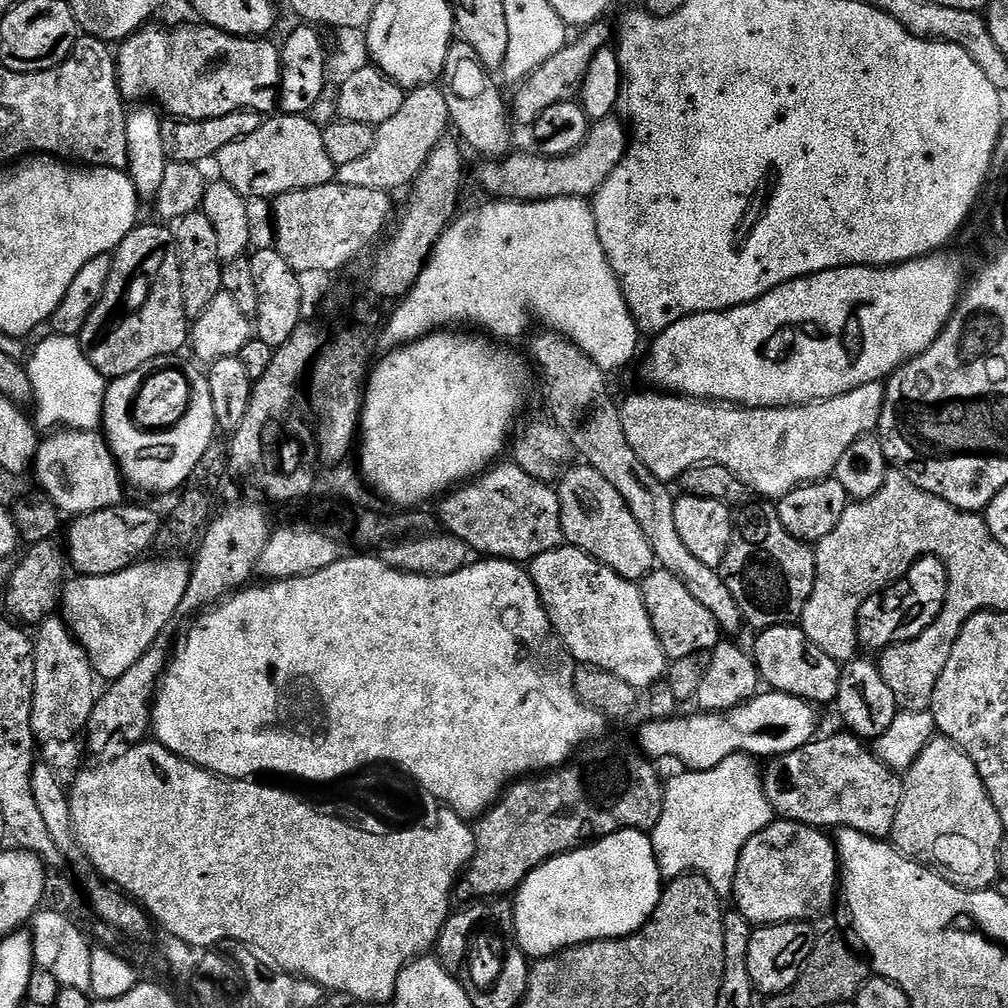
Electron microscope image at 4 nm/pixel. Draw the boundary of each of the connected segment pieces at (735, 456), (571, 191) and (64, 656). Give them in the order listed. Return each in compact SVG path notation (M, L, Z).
M880 382L863 384L829 400L798 404L790 408L742 408L651 390L652 392L640 392L637 396L630 397L625 404L619 405L619 410L622 430L626 430L626 438L630 446L634 446L634 454L642 458L645 466L658 479L676 482L683 472L694 466L717 464L726 466L726 470L734 470L734 474L738 474L738 478L742 478L742 482L748 487L749 493L756 495L757 492L760 495L757 497L776 502L801 484L829 479L850 446L854 446L854 442L860 437L871 436L879 429L884 390L885 385Z
M613 114L604 120L597 120L588 129L588 137L584 139L584 145L576 152L571 152L565 156L542 156L535 151L518 152L497 159L495 162L484 162L480 168L480 180L484 183L484 188L489 192L489 197L501 200L553 200L554 198L585 198L595 197L596 191L618 170L618 166L624 160L630 147L630 136L626 131L626 124Z
M59 615L38 625L34 632L34 698L32 729L37 741L63 741L79 737L98 699L98 677L86 650L76 641L68 621Z

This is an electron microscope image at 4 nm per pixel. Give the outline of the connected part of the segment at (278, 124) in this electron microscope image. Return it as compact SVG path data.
M288 113L265 119L254 134L224 146L214 162L218 164L219 177L248 200L274 200L283 193L329 184L338 169L326 151L323 129L305 116Z

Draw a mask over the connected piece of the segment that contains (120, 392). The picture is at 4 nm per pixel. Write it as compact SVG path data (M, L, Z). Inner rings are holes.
M163 356L154 362L146 362L146 366L130 374L115 377L107 385L104 394L102 435L112 447L125 481L144 492L179 493L191 481L194 466L202 462L202 454L206 454L206 450L218 436L208 378L199 367L192 371L192 384L196 384L196 404L192 404L192 416L188 416L188 420L184 420L184 424L180 424L176 432L168 432L168 436L140 436L140 432L132 428L132 423L128 421L128 396L136 392L136 384L140 384L140 376L144 376L144 372L152 372L152 368L164 368L168 359L169 357Z

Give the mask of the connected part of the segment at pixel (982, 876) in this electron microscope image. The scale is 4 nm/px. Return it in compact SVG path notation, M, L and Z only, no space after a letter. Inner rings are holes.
M933 738L909 766L903 782L902 806L898 806L898 818L894 818L894 830L890 837L894 847L920 864L943 870L969 890L991 889L1001 875L1000 847L1006 838L1006 826L972 759L952 740Z

